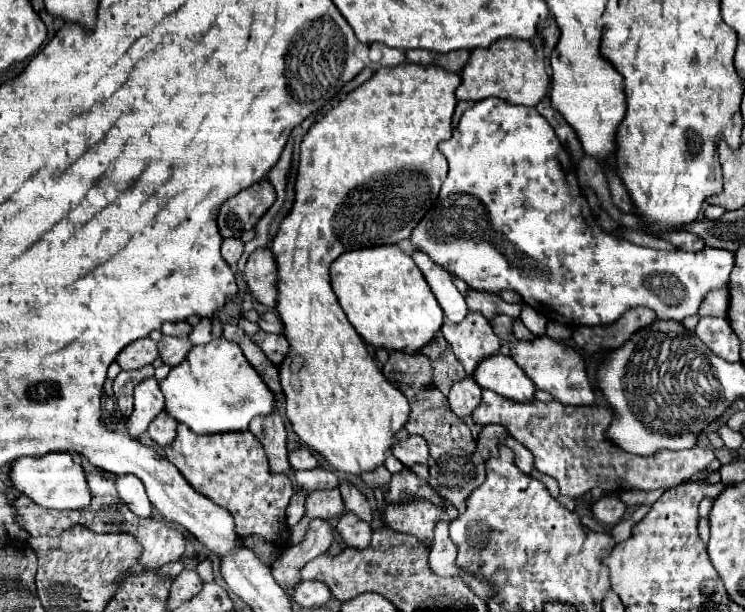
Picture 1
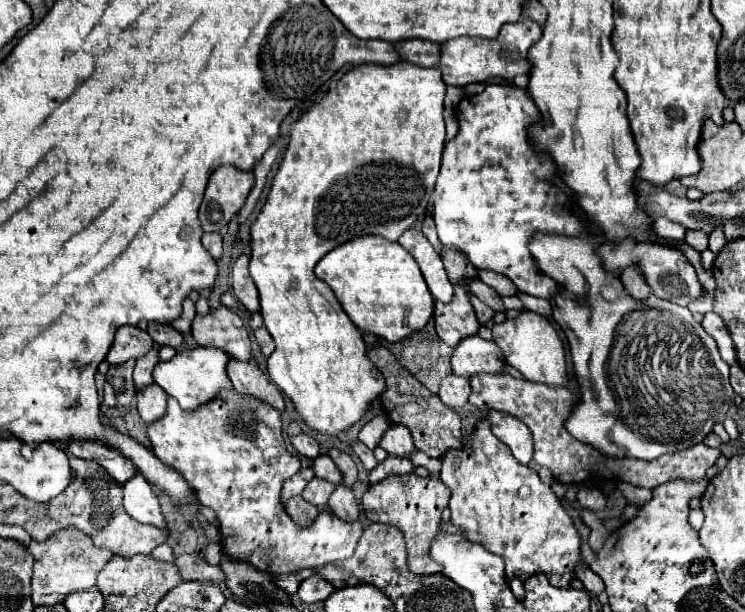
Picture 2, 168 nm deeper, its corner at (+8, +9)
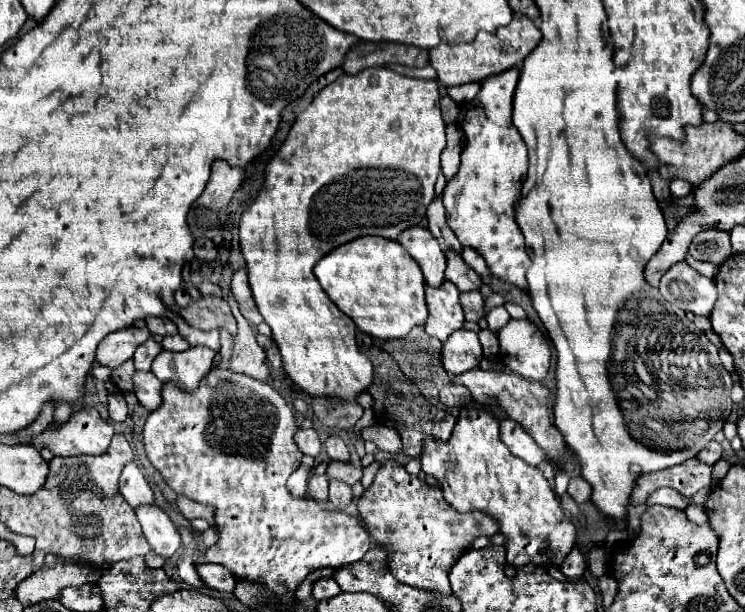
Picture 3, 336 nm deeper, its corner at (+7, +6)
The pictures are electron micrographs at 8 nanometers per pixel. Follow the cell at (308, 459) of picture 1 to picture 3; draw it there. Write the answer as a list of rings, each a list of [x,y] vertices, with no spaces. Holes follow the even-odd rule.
[[[297,430],[295,442],[297,442],[299,450],[307,456],[315,458],[321,452],[321,442],[319,442],[319,436],[317,436],[315,430]]]

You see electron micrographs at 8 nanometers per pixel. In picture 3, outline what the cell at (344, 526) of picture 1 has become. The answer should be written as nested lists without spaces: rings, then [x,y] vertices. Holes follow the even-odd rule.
[[[329,480],[329,502],[337,508],[343,510],[353,502],[353,492],[351,486],[339,482],[339,480]]]

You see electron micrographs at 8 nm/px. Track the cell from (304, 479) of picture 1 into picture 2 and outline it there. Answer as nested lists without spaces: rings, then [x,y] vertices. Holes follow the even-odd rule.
[[[320,455],[314,459],[314,473],[320,477],[320,479],[326,479],[334,485],[342,483],[342,473],[340,469],[336,467],[336,463],[328,457],[328,455]]]

